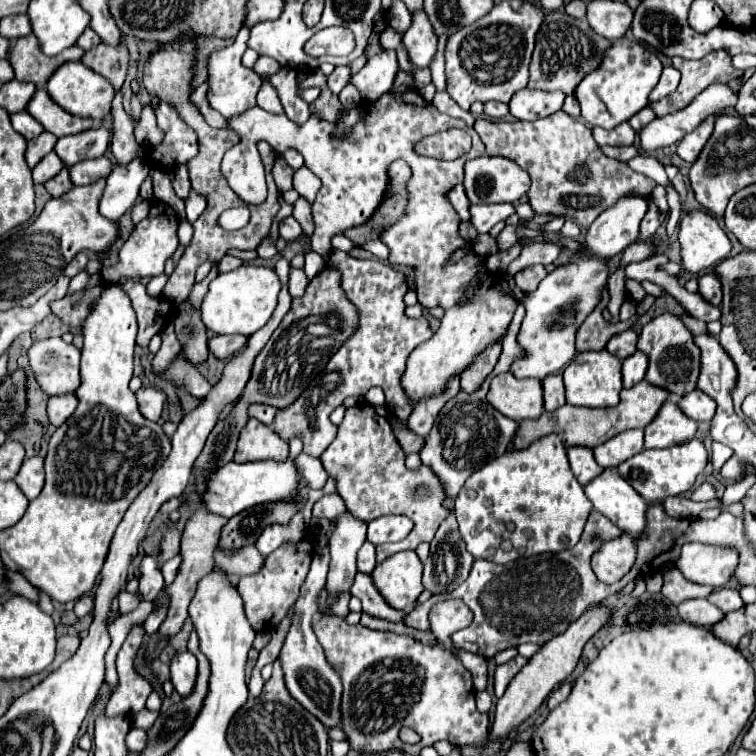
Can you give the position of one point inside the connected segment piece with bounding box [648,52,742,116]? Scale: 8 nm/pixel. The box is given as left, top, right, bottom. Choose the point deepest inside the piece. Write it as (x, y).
(715, 68)

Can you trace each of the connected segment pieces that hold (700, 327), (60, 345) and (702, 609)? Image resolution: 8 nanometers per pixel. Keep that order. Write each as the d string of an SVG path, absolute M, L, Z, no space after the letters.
M682 316L682 320L684 320L684 324L688 326L688 330L690 330L694 336L698 336L698 334L708 334L706 324L702 324L700 320L696 320L696 318L692 318L692 316Z
M62 338L34 342L28 362L40 390L48 396L70 394L80 386L80 350Z
M706 598L682 602L678 606L678 616L688 624L696 624L696 626L704 626L704 628L710 628L712 624L716 624L718 620L724 618L724 614L716 606L712 606Z

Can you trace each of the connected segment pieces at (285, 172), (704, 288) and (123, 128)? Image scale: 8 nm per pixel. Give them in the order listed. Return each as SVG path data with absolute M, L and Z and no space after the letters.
M276 160L274 182L276 182L276 186L278 186L280 192L286 192L286 190L292 188L292 174L294 174L294 170L284 160Z
M706 272L698 278L698 294L712 306L720 306L722 302L722 288L720 280L716 278L714 272Z
M116 92L114 98L114 108L112 108L112 118L114 118L114 128L112 128L112 152L118 158L118 164L130 162L136 158L136 150L140 148L134 140L134 124L130 116L122 108L122 92Z

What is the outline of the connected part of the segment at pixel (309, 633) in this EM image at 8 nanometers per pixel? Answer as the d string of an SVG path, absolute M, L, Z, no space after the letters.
M328 546L318 550L314 554L309 572L304 581L304 586L300 590L300 598L296 600L296 614L290 624L290 632L284 640L284 646L280 650L280 666L284 672L286 688L290 696L300 702L310 714L314 714L324 726L338 726L340 724L340 676L328 666L324 658L324 650L312 630L312 618L314 612L318 610L318 596L324 588L328 573L328 562L330 562L330 551Z

